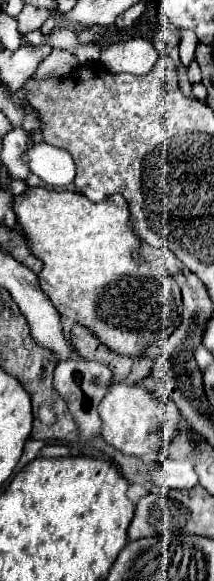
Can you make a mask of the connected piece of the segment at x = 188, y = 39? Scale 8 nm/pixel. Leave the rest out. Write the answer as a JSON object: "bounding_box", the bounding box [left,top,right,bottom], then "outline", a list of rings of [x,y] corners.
{"bounding_box":[179,31,197,69],"outline":[[[181,31],[181,43],[179,43],[179,59],[181,65],[187,69],[193,63],[195,57],[195,45],[197,45],[197,35],[193,31]]]}

